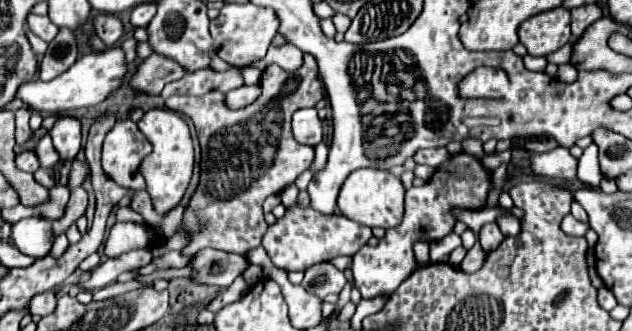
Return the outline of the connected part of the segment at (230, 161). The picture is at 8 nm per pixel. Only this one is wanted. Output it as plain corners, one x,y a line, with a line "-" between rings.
304,54
304,64
296,72
284,72
270,64
260,78
262,94
246,108
230,110
218,92
204,96
172,96
166,108
182,112
194,122
202,148
200,186
184,212
184,228
196,232
184,254
196,254
202,248
242,254
260,246
268,228
262,202
270,194
280,194
312,162
314,148
298,144
290,130
290,118
296,110
316,106
324,98
314,56

